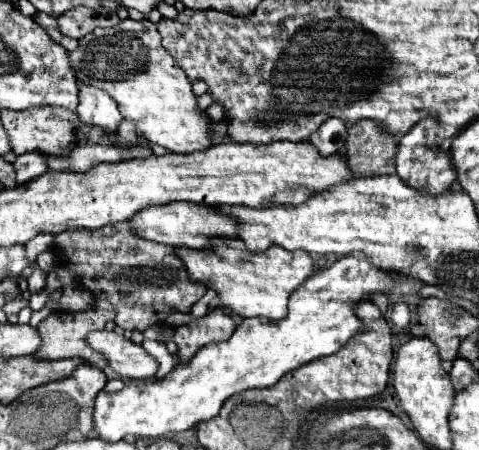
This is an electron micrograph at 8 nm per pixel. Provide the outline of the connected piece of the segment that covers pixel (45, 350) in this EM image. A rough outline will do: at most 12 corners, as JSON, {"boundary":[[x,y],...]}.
{"boundary":[[116,313],[49,314],[39,326],[37,360],[81,358],[97,368],[107,360],[85,336],[103,330]]}

